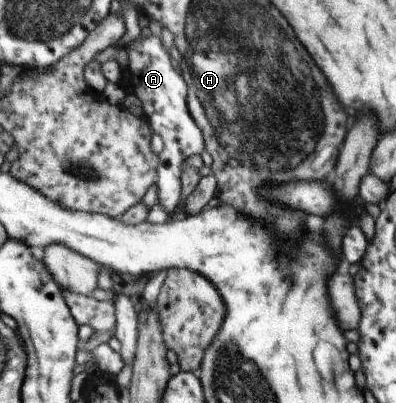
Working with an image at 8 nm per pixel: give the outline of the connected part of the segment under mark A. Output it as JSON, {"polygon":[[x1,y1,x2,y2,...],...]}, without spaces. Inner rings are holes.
{"polygon":[[150,34,146,39,136,39,128,43,127,78,134,93,141,99,144,117,147,117,154,133,160,134,165,141,165,148,158,153,160,163,156,167,156,187,158,187,158,204,169,218,180,215,183,201,183,164,188,157,204,153,206,150,205,134,197,124,189,108,189,84,172,65,168,51,162,47,162,39]]}

